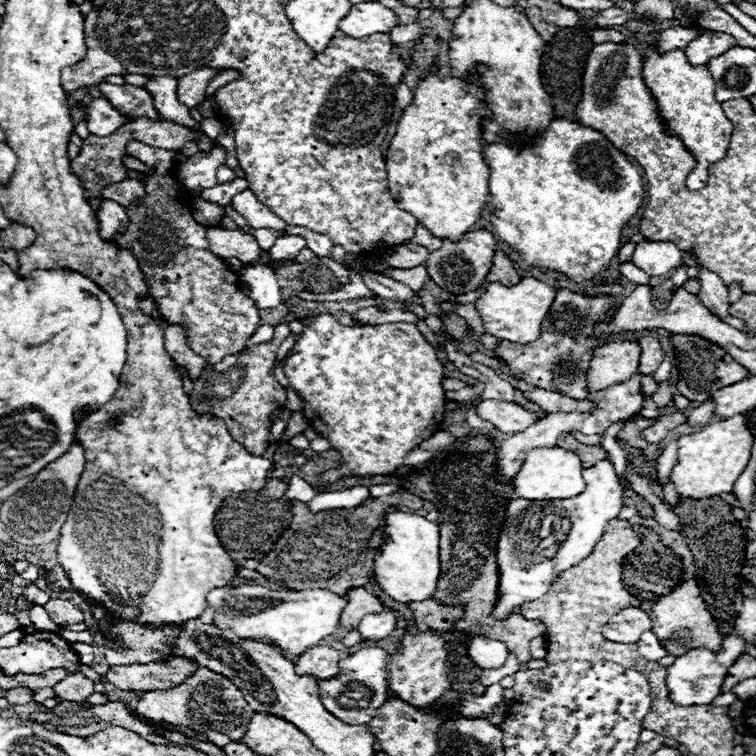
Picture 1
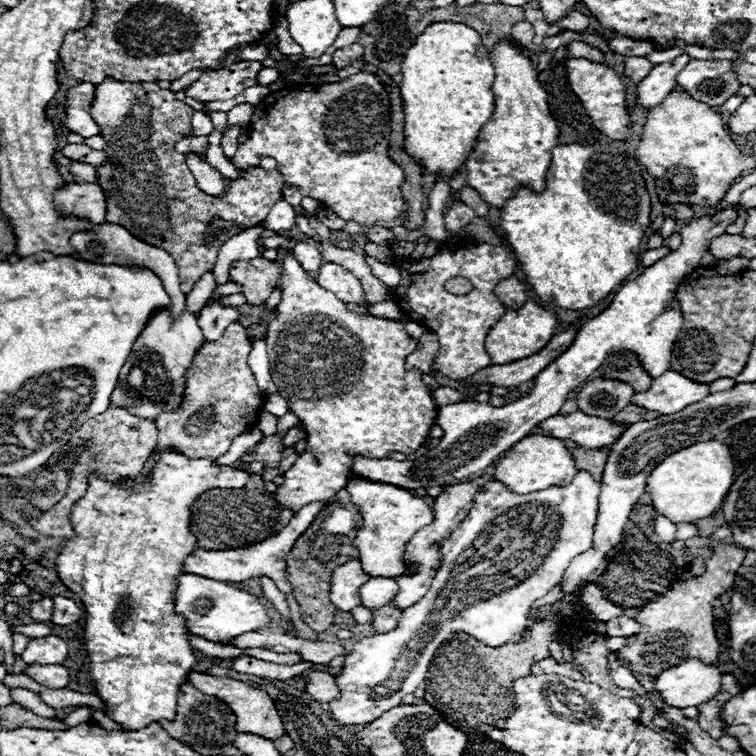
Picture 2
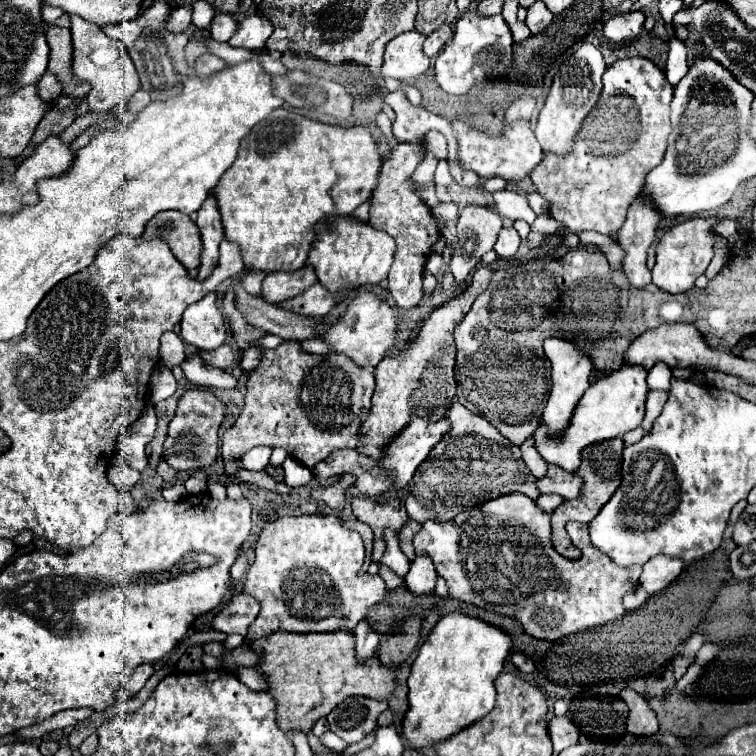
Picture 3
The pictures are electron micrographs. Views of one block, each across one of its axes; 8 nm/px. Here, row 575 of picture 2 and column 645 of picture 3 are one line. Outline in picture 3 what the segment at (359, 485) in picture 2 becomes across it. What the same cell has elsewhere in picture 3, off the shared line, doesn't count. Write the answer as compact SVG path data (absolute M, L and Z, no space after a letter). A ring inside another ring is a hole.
M624 364L620 370L606 374L598 382L594 382L584 398L578 402L570 428L560 436L560 438L550 438L544 432L544 426L540 424L538 430L534 432L536 440L536 450L540 456L550 462L562 466L566 472L576 472L580 466L580 452L592 442L602 442L610 438L624 436L628 430L636 428L644 420L644 404L648 396L648 370L644 366L634 366L634 364Z

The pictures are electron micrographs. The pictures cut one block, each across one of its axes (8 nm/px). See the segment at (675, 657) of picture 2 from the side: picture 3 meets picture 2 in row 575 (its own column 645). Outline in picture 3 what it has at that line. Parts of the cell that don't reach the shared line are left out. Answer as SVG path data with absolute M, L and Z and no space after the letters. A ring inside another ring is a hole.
M624 688L618 697L622 698L622 701L630 708L628 724L626 724L630 734L634 734L634 736L648 736L650 734L652 736L660 730L654 710L646 704L646 700L640 694L636 694L630 688Z

